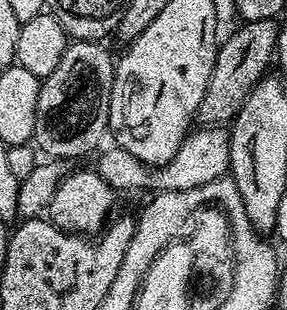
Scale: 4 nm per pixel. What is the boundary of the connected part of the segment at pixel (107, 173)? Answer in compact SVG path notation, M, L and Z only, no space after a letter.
M220 128L193 129L178 148L178 152L174 154L174 160L170 160L166 165L153 170L144 162L140 162L138 156L130 156L130 152L126 152L120 146L113 145L111 149L99 151L99 154L101 153L100 159L94 163L94 169L96 174L106 184L110 184L112 190L117 192L144 190L148 185L156 186L152 188L157 191L202 188L202 184L210 184L229 173L228 134Z

